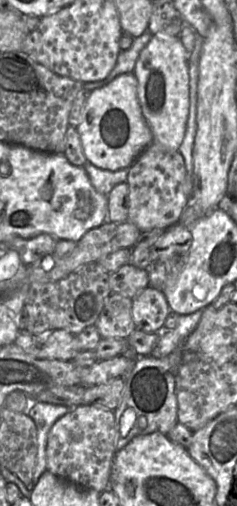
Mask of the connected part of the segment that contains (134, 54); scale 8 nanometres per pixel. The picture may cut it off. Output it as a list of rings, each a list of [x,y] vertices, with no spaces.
[[[147,29],[141,36],[134,38],[132,45],[128,49],[120,51],[116,64],[109,75],[100,81],[84,83],[84,90],[90,92],[94,89],[101,88],[111,82],[118,75],[133,72],[141,51],[149,43],[152,36],[150,30]]]

